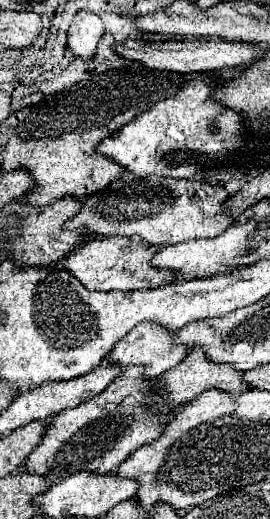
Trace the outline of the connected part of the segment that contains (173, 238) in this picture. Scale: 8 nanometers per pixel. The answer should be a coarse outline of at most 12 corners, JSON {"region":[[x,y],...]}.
{"region":[[120,176],[66,222],[162,246],[214,238],[230,194]]}

